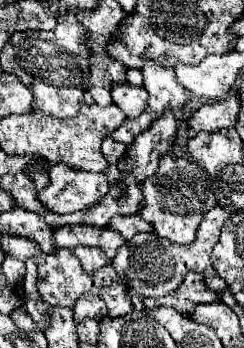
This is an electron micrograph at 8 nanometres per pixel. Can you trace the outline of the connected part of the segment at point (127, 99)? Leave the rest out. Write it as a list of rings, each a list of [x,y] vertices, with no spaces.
[[[131,84],[113,86],[111,96],[113,96],[113,102],[127,114],[127,118],[137,118],[137,114],[145,112],[147,98],[149,98],[145,88],[137,88]]]

